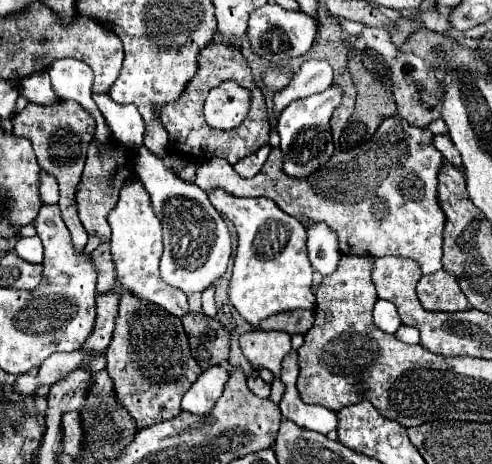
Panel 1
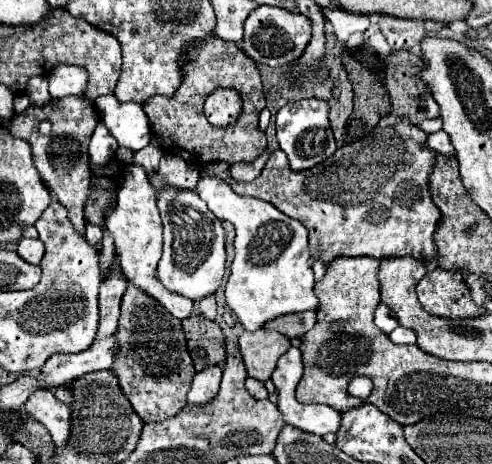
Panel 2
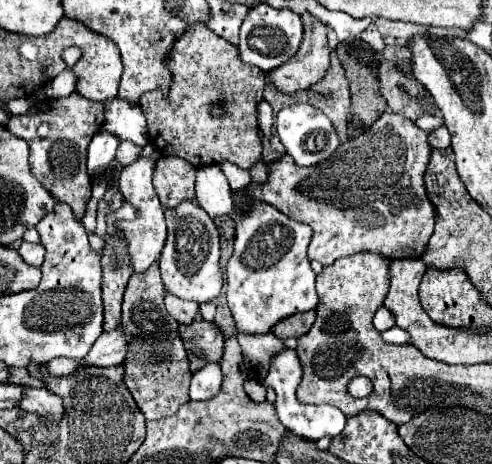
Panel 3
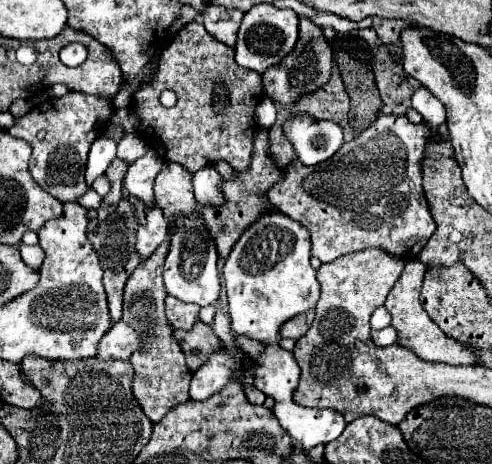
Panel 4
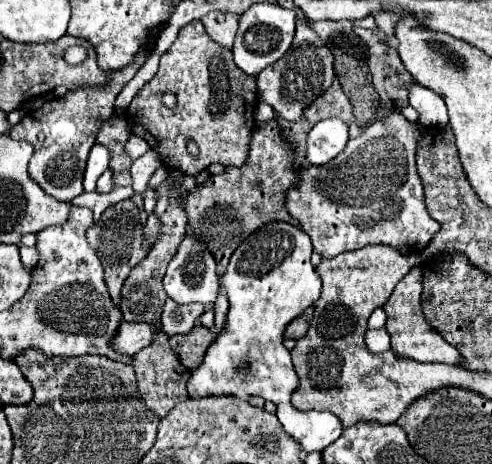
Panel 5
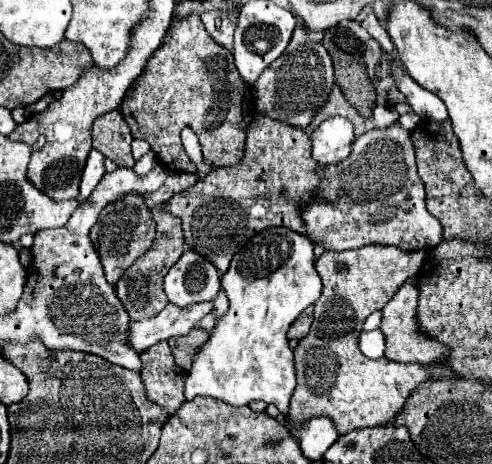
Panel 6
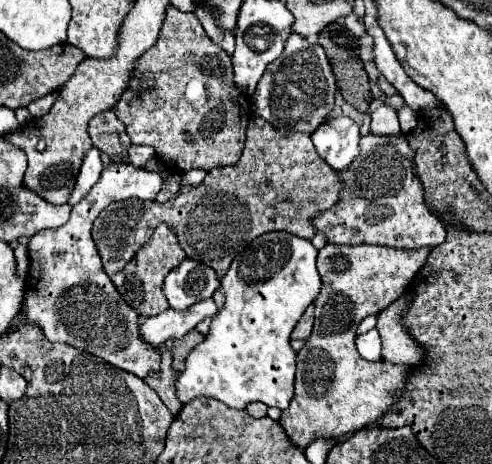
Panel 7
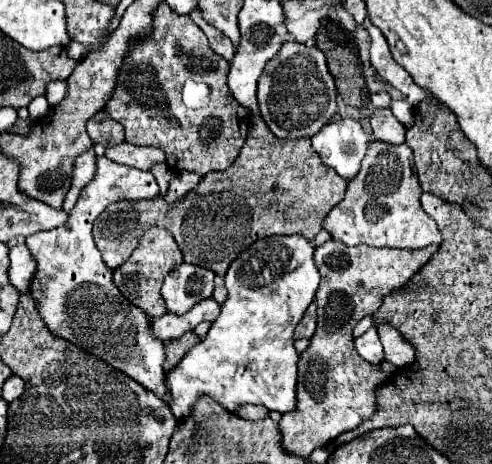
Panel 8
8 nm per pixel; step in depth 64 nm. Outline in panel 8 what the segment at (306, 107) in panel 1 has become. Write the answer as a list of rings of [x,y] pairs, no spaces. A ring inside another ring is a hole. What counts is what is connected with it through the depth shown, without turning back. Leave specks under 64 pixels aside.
[[[336,120],[326,124],[314,138],[312,148],[320,154],[322,162],[328,164],[342,176],[350,180],[360,172],[360,162],[366,156],[372,136],[356,120]]]

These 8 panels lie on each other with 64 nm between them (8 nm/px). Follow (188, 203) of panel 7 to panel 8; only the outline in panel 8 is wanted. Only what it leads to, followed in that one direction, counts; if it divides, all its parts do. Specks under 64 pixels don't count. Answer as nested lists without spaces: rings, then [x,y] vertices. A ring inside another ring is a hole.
[[[254,118],[250,124],[250,132],[246,144],[242,146],[238,158],[222,172],[208,172],[200,184],[190,190],[178,204],[166,204],[162,196],[152,200],[130,200],[130,202],[116,202],[108,206],[94,222],[94,242],[102,252],[102,258],[110,270],[118,268],[130,254],[132,248],[138,246],[138,238],[150,226],[166,226],[176,236],[178,248],[184,254],[184,262],[204,266],[216,276],[224,276],[232,260],[246,250],[252,242],[274,236],[274,234],[300,234],[306,240],[314,240],[320,232],[324,218],[328,212],[344,198],[346,180],[340,178],[332,168],[328,168],[320,156],[314,152],[310,138],[300,140],[280,140],[276,138],[262,118]]]

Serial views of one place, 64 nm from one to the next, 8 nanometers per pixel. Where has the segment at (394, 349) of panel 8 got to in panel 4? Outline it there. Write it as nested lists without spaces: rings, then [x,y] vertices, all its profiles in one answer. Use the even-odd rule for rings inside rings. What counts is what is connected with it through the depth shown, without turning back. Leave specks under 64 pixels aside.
[[[410,260],[406,264],[404,272],[400,274],[398,282],[390,290],[388,298],[386,298],[386,304],[384,306],[386,306],[386,310],[392,316],[390,326],[396,328],[396,332],[398,332],[396,344],[408,348],[418,358],[428,360],[428,362],[444,362],[444,364],[452,364],[452,366],[476,362],[476,356],[474,356],[474,350],[472,348],[462,346],[460,342],[456,342],[452,338],[446,338],[446,334],[436,324],[432,324],[432,320],[428,318],[428,314],[424,312],[424,308],[420,304],[420,298],[418,298],[420,296],[418,292],[422,288],[422,276],[424,276],[424,272],[426,272],[426,266],[420,260]]]

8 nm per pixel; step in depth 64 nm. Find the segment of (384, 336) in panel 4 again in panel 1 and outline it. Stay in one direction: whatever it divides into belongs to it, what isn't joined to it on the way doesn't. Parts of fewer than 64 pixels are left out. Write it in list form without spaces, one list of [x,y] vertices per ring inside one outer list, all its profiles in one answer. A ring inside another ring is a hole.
[[[400,326],[394,334],[400,342],[406,342],[406,344],[418,344],[420,342],[420,336],[418,336],[418,330],[412,328],[412,326]]]

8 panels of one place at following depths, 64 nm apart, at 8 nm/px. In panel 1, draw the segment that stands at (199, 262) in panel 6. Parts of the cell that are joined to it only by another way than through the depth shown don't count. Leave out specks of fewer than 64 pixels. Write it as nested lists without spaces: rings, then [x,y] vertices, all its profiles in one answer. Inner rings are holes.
[[[145,146],[137,149],[134,167],[152,198],[152,208],[164,230],[164,254],[160,258],[162,280],[188,296],[204,292],[210,284],[222,278],[230,260],[230,234],[222,216],[212,208],[202,188],[176,178]]]

